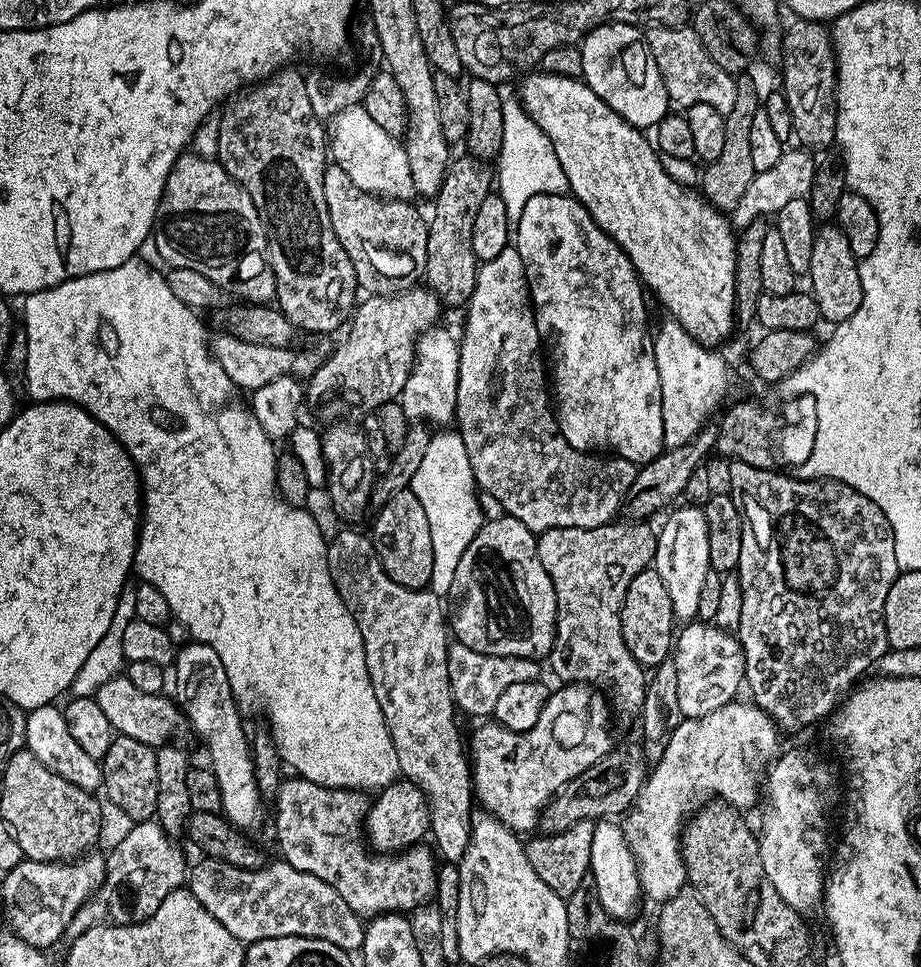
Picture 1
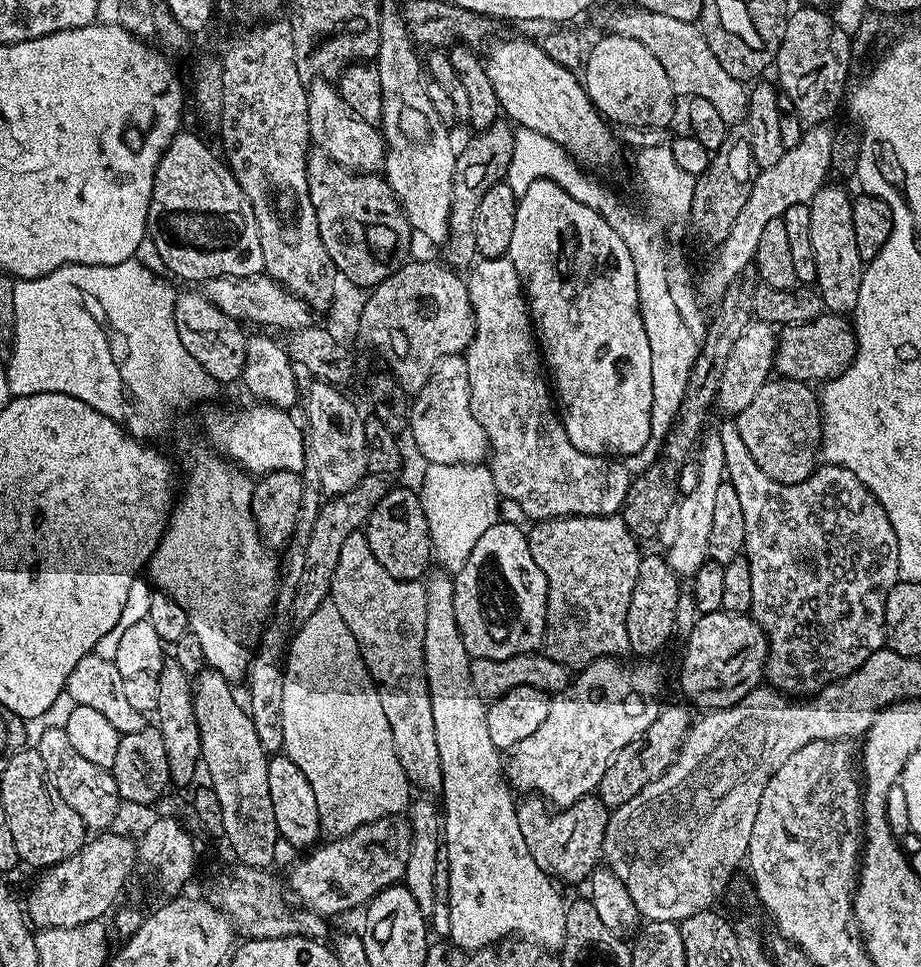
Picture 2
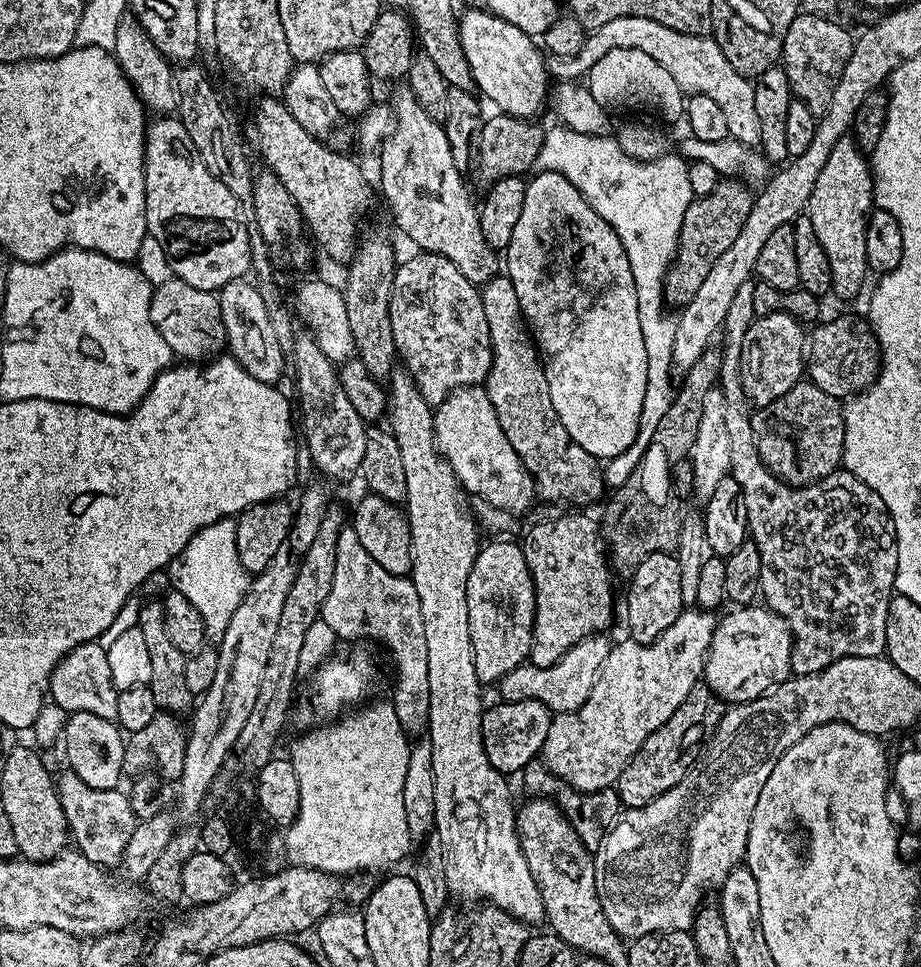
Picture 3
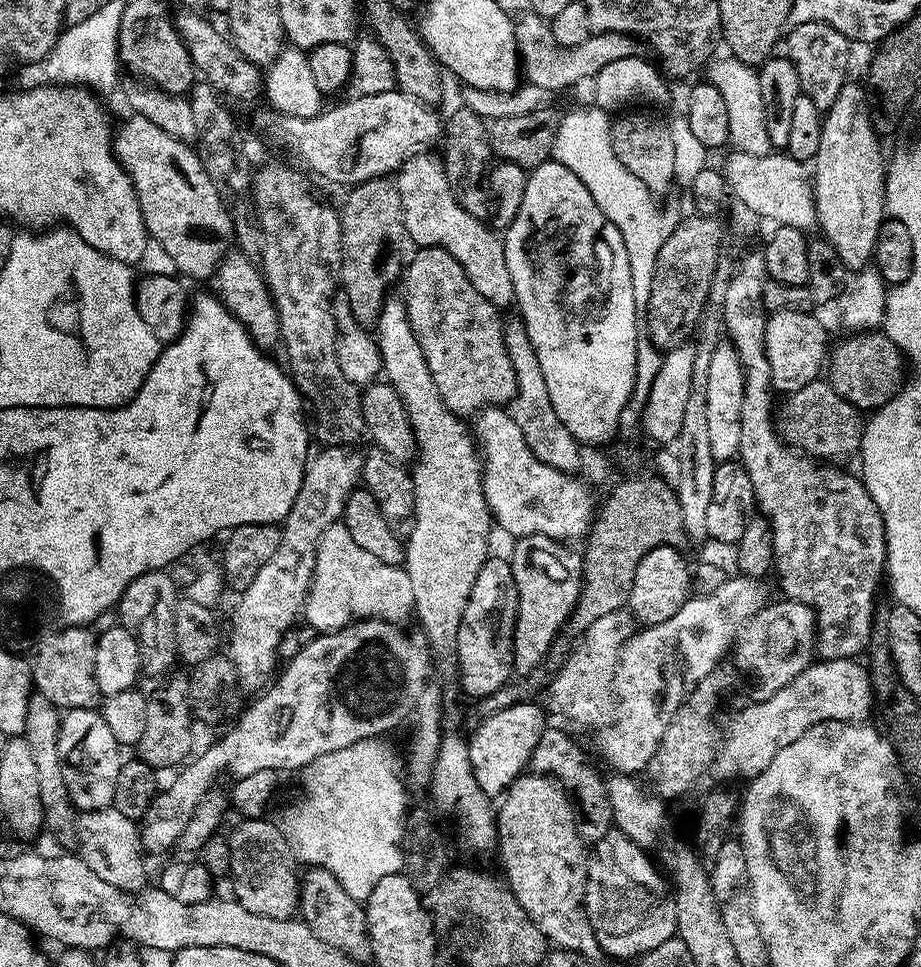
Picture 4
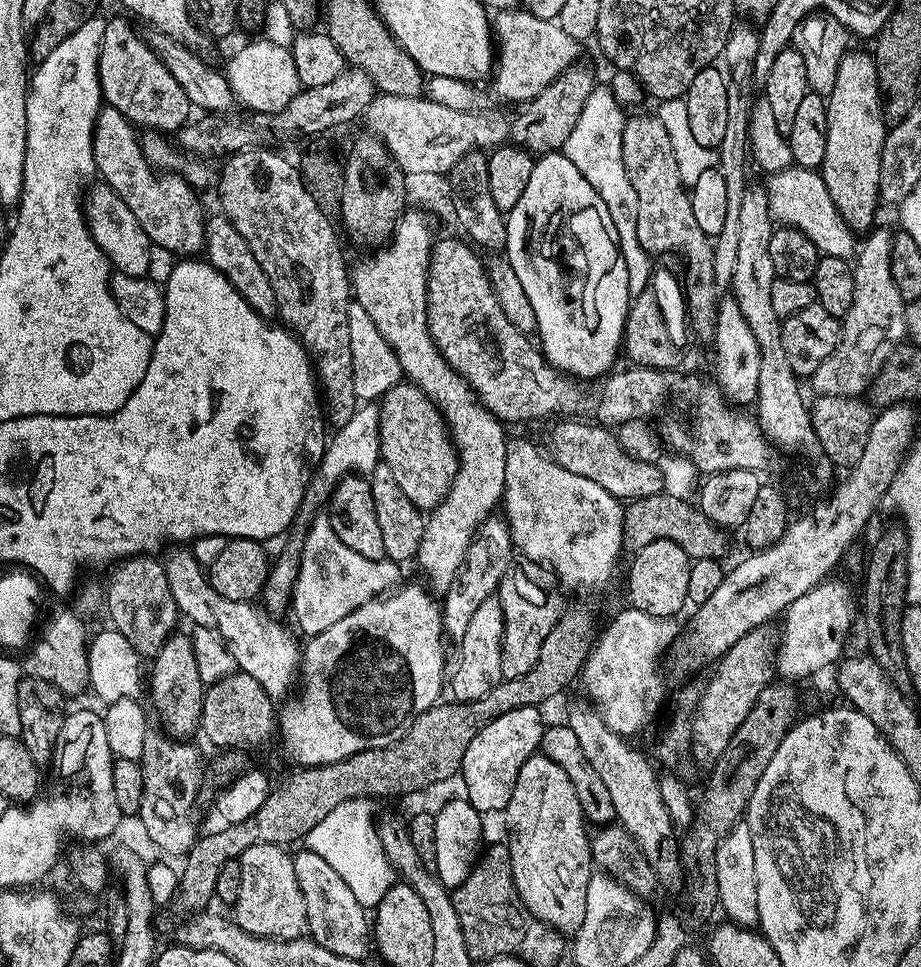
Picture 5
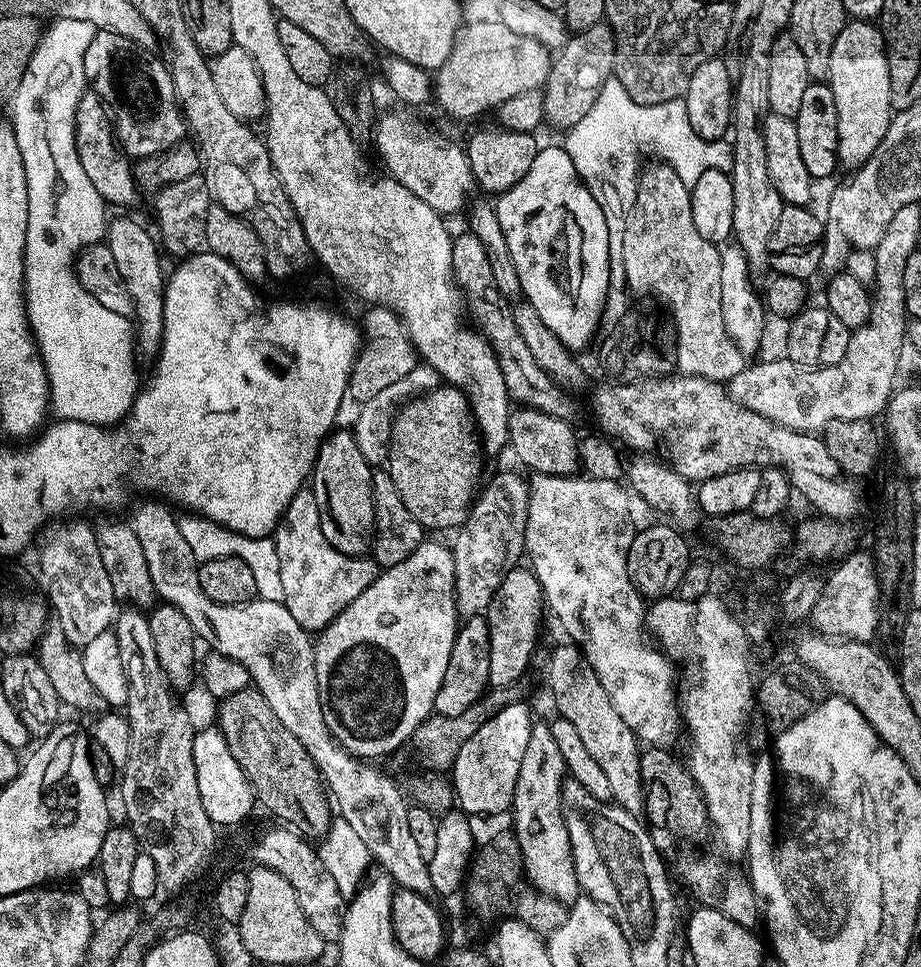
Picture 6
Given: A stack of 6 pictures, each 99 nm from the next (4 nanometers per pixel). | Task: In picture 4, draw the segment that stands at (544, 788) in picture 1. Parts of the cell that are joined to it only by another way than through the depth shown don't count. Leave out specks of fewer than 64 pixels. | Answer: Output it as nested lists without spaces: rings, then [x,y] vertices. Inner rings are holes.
[[[733,575],[709,596],[689,595],[688,601],[682,606],[682,610],[678,610],[678,614],[674,614],[674,618],[641,627],[628,639],[620,651],[620,665],[616,667],[614,681],[618,719],[609,723],[600,736],[600,752],[612,770],[620,774],[640,774],[647,769],[650,758],[654,758],[658,750],[658,742],[662,742],[662,734],[666,734],[666,726],[670,726],[674,714],[684,705],[684,699],[691,694],[698,682],[702,682],[702,678],[706,678],[706,674],[710,674],[710,670],[721,667],[723,660],[720,659],[727,652],[729,655],[733,651],[736,637],[744,629],[744,623],[769,603],[770,596],[764,583],[760,578]]]

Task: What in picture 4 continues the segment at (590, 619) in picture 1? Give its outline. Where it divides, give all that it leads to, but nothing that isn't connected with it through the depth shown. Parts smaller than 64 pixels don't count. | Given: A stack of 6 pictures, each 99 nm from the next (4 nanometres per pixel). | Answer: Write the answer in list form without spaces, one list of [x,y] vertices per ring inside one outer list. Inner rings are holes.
[[[521,536],[515,541],[516,549],[510,555],[514,582],[518,590],[518,610],[516,611],[516,626],[514,646],[512,647],[512,666],[515,675],[527,678],[537,671],[536,667],[543,665],[548,659],[550,646],[561,635],[565,622],[576,609],[580,601],[580,581],[582,579],[582,556],[575,547],[567,543],[551,540],[545,536]]]

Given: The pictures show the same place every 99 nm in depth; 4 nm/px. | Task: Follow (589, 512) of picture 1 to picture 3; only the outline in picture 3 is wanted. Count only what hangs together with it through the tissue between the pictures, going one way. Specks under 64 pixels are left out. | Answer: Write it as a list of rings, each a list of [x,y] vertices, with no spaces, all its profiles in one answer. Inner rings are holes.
[[[497,274],[480,288],[480,297],[486,310],[486,322],[490,322],[492,343],[492,365],[486,381],[488,397],[506,438],[510,438],[510,446],[514,446],[518,458],[536,483],[537,497],[544,502],[561,500],[564,504],[594,503],[600,495],[605,495],[604,473],[597,460],[572,442],[570,434],[566,434],[566,426],[562,426],[562,418],[558,418],[558,410],[554,410],[554,402],[550,402],[550,386],[546,382],[542,357],[520,309],[518,294],[514,294],[514,282],[510,282],[506,274]]]

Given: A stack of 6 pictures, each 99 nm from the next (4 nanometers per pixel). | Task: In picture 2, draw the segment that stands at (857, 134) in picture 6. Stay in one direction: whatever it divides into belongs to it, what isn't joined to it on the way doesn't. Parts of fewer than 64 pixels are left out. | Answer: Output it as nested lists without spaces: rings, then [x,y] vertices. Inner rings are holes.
[[[832,182],[823,186],[814,194],[810,210],[810,242],[814,246],[814,263],[818,265],[818,274],[814,285],[820,293],[825,309],[829,313],[852,314],[858,306],[858,290],[862,286],[862,274],[866,262],[858,254],[858,242],[854,239],[854,210],[852,209],[852,196],[847,192],[846,187],[839,183]]]

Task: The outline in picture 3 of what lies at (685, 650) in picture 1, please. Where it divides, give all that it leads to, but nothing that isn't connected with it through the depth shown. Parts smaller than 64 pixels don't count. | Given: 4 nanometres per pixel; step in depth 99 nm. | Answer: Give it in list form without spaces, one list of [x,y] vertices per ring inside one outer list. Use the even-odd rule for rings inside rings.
[[[736,606],[716,621],[716,629],[708,647],[708,657],[704,659],[703,683],[715,696],[729,705],[744,704],[764,695],[769,688],[775,688],[782,680],[793,675],[792,670],[792,631],[777,612],[767,606]]]

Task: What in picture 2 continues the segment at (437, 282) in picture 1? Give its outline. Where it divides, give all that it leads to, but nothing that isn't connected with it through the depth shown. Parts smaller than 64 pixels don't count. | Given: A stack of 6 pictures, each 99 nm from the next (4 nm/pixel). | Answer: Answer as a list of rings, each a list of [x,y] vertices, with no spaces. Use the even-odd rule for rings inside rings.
[[[507,119],[495,120],[489,128],[481,128],[475,135],[476,137],[464,149],[461,147],[456,155],[451,184],[451,213],[448,216],[448,237],[442,245],[442,258],[453,270],[467,269],[477,259],[474,223],[478,216],[479,203],[487,190],[507,177],[510,159],[514,154],[516,134]]]

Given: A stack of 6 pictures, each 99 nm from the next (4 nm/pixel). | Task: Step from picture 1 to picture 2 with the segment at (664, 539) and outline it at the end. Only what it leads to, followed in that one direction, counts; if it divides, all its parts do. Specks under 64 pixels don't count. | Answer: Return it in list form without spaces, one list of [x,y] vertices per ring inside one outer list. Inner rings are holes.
[[[712,430],[712,433],[707,436],[708,433],[699,441],[698,452],[700,450],[700,455],[697,455],[694,460],[698,464],[697,486],[690,494],[679,497],[678,507],[674,512],[676,533],[672,536],[672,545],[669,546],[668,552],[666,551],[668,564],[681,578],[692,578],[708,560],[708,543],[710,542],[710,525],[714,519],[714,502],[718,486],[726,483],[720,433]]]

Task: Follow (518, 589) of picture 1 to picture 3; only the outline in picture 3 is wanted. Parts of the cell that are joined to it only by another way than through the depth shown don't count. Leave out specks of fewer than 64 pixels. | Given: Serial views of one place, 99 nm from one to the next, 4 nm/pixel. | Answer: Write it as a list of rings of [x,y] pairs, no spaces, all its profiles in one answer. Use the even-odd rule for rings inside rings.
[[[496,538],[493,544],[485,543],[474,558],[470,578],[466,582],[466,606],[470,614],[470,638],[474,646],[474,670],[481,685],[495,685],[510,670],[528,660],[532,645],[532,627],[536,613],[536,587],[524,557],[523,547],[508,538]]]

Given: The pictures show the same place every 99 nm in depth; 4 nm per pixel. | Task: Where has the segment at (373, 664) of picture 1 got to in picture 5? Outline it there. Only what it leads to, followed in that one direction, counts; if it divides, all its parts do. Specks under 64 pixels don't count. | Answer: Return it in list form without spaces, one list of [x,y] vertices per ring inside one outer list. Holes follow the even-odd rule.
[[[326,514],[311,517],[309,524],[312,525],[308,533],[302,536],[300,565],[292,587],[290,612],[296,615],[296,624],[305,632],[305,637],[311,638],[346,618],[346,614],[358,610],[363,604],[391,593],[401,583],[402,568],[387,558],[371,560],[350,550],[350,546],[346,546],[342,538],[334,534],[334,526],[330,526],[330,518]]]

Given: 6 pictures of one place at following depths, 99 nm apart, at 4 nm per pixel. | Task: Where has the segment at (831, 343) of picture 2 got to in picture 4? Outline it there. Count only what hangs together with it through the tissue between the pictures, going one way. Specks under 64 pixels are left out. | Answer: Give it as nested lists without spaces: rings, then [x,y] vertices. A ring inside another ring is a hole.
[[[868,331],[854,334],[833,345],[828,366],[828,382],[839,397],[846,398],[857,411],[872,412],[884,405],[899,391],[904,380],[903,352],[883,332]]]

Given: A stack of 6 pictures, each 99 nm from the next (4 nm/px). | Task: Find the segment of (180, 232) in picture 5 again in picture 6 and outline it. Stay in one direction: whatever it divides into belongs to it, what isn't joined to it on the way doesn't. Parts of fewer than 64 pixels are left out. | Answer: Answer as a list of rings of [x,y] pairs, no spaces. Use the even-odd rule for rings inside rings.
[[[91,90],[85,91],[78,102],[76,149],[78,150],[78,162],[82,164],[86,178],[90,178],[90,182],[94,182],[94,190],[98,190],[98,194],[104,200],[105,205],[112,206],[112,204],[132,204],[135,202],[138,184],[134,179],[133,165],[131,168],[128,165],[131,164],[129,157],[118,151],[113,121],[110,119],[103,102]]]

